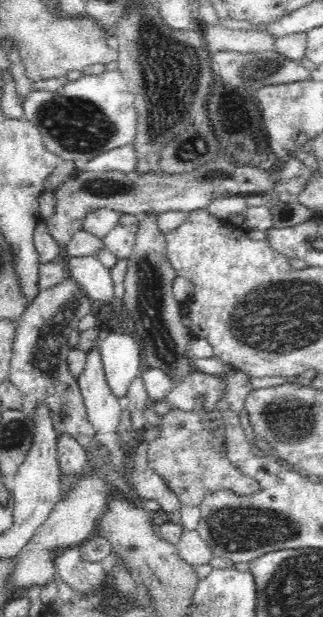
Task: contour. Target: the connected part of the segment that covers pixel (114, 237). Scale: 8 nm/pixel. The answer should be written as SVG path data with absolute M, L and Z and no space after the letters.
M120 214L118 218L120 218L118 225L110 229L103 242L105 248L114 253L118 260L127 260L134 247L140 216Z

